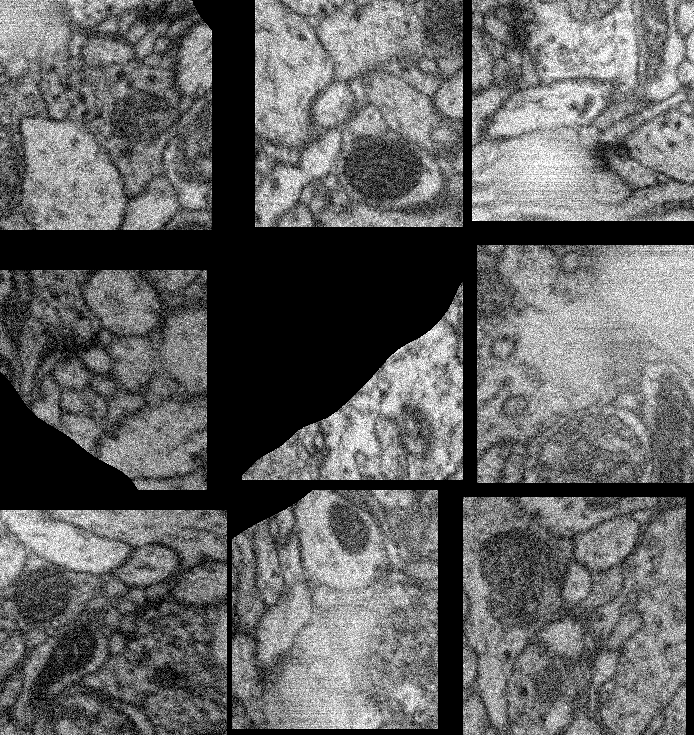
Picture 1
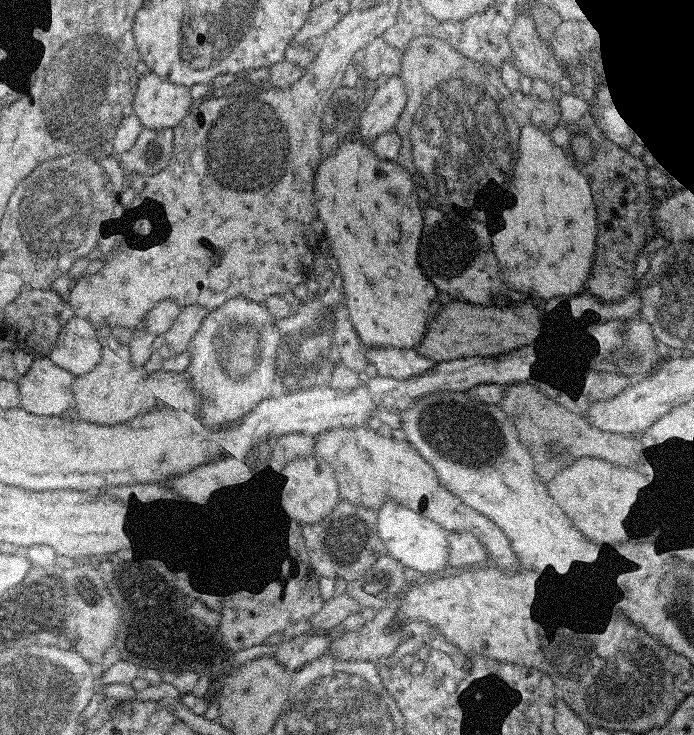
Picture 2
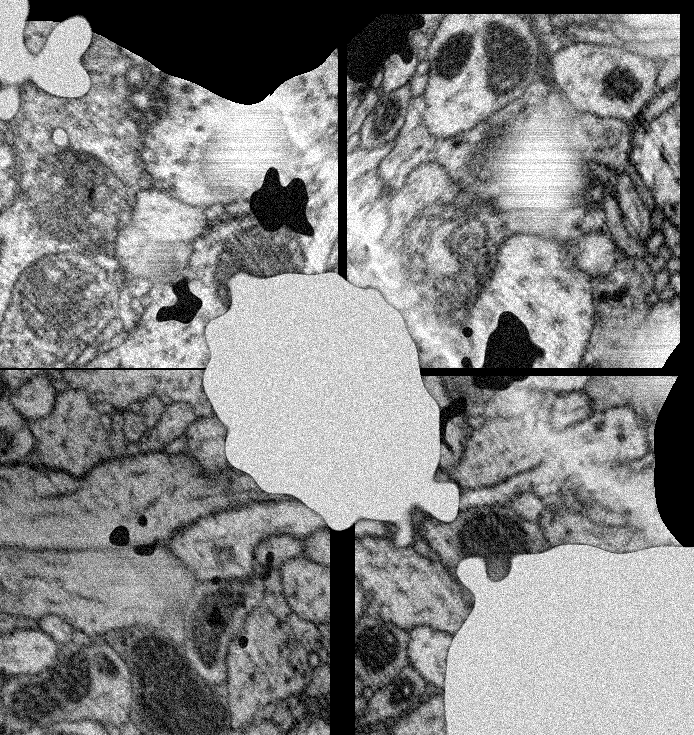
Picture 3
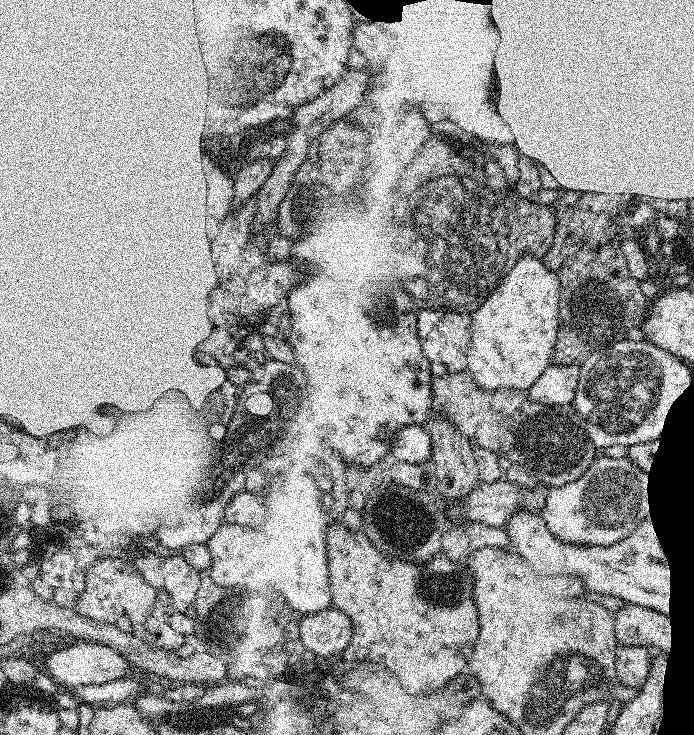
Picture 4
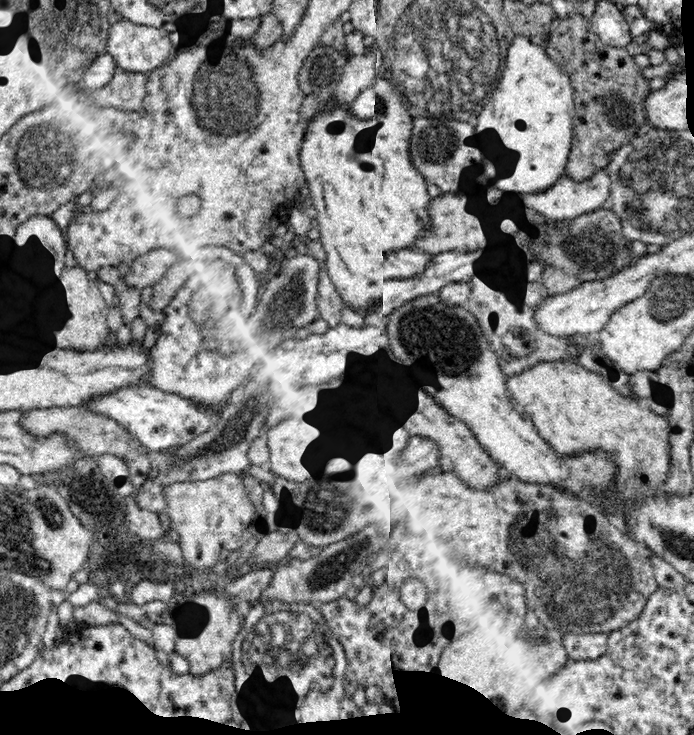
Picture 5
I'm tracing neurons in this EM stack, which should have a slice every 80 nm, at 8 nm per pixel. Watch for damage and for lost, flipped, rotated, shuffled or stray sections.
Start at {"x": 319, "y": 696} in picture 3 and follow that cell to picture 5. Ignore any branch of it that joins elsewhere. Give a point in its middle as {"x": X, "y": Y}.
{"x": 276, "y": 545}

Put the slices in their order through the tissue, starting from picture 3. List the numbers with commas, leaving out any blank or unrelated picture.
3, 2, 5, 1, 4

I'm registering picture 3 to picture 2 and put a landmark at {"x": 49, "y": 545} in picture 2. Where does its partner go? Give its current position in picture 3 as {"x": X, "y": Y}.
{"x": 63, "y": 616}

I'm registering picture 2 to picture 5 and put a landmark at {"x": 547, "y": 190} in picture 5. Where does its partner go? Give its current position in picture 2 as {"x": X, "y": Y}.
{"x": 577, "y": 299}

